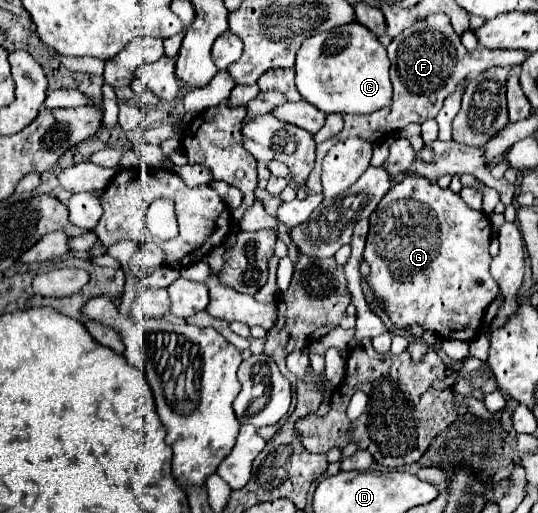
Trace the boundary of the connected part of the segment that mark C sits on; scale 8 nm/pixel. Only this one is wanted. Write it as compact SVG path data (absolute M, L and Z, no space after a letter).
M358 22L304 40L296 56L296 86L302 98L326 114L370 114L392 100L390 60L376 34Z

